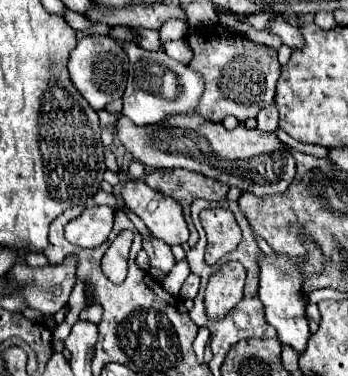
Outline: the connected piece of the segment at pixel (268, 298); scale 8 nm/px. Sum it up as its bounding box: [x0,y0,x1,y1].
[259,244,325,354]

